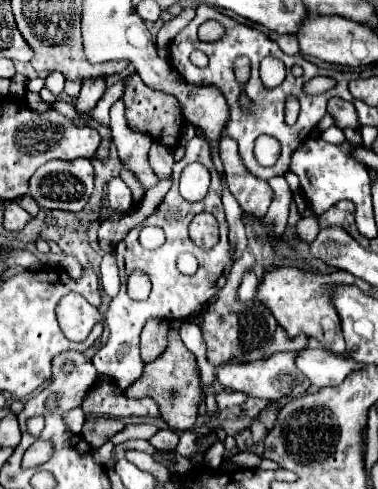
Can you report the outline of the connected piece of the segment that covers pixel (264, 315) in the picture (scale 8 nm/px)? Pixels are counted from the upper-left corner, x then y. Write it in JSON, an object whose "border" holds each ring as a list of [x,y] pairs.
{"border":[[[234,266],[234,272],[230,272],[226,286],[208,300],[204,308],[204,326],[202,326],[202,338],[206,342],[206,358],[212,366],[224,366],[230,362],[252,362],[252,360],[266,360],[268,356],[276,352],[286,350],[304,350],[308,346],[308,336],[300,334],[296,338],[288,338],[284,328],[276,324],[276,318],[268,308],[264,308],[256,298],[248,302],[240,302],[236,296],[236,290],[240,286],[240,278],[244,274],[244,268]]]}

